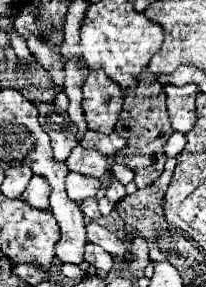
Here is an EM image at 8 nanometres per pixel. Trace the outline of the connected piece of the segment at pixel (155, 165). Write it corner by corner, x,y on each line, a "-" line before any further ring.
148,69
142,71
142,77
138,77
138,85
134,89
124,91
124,107
122,107
120,119
114,129
118,131
118,135
122,135
126,139
126,147
122,151
118,151
114,161
122,163
134,171
134,183
138,189
148,187
164,171
164,163
166,163
164,145
172,133
168,113
166,113
164,89

